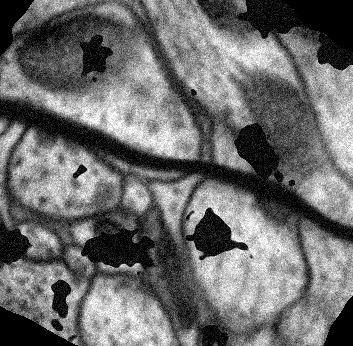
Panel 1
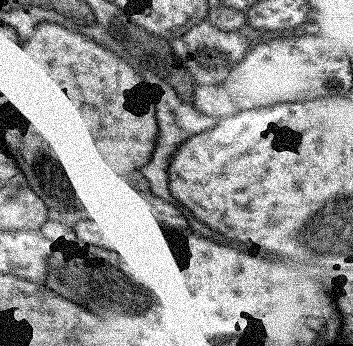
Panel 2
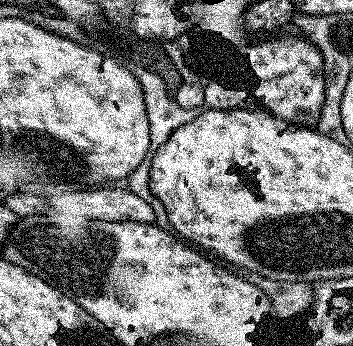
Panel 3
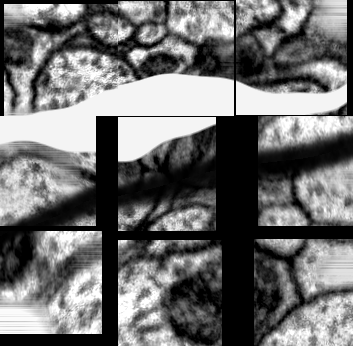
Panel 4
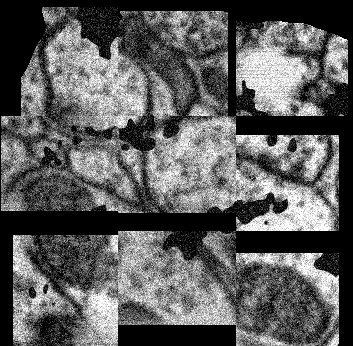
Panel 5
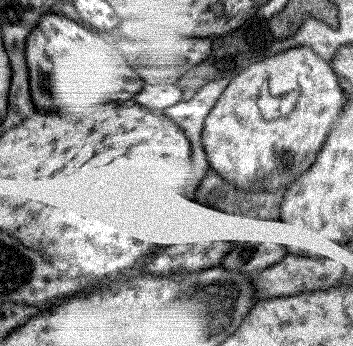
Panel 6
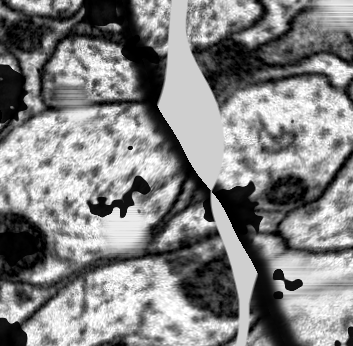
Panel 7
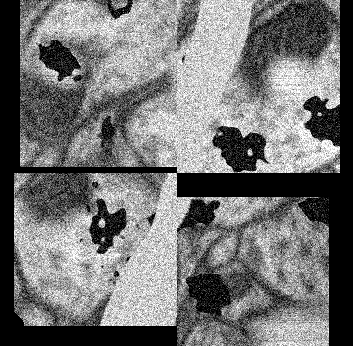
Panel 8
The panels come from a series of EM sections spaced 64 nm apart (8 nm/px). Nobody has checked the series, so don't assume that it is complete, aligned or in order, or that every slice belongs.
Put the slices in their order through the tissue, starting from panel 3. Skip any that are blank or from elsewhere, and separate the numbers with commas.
3, 5, 8, 2, 1, 4, 7, 6

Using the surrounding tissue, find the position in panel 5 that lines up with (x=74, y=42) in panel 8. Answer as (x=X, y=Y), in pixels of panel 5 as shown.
(x=111, y=298)

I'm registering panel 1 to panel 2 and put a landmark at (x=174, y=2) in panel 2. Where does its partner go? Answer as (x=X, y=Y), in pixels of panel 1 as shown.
(x=121, y=309)

